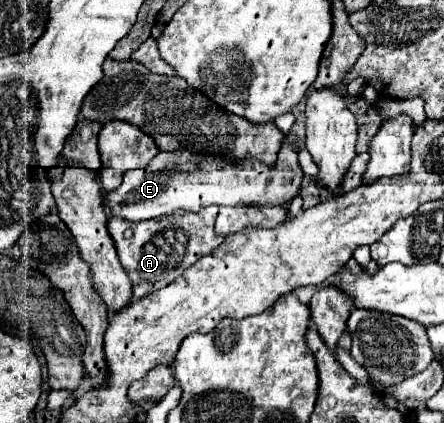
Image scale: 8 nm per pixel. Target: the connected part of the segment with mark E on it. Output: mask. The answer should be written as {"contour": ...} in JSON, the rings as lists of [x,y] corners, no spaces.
{"contour":[[[172,151],[158,153],[146,169],[128,171],[118,189],[102,193],[102,203],[110,209],[112,215],[128,221],[170,215],[176,209],[196,213],[208,205],[288,205],[292,197],[300,191],[302,175],[302,169],[280,171],[276,167],[268,167],[256,161],[226,165],[218,169],[218,161],[214,157],[190,151]]]}

